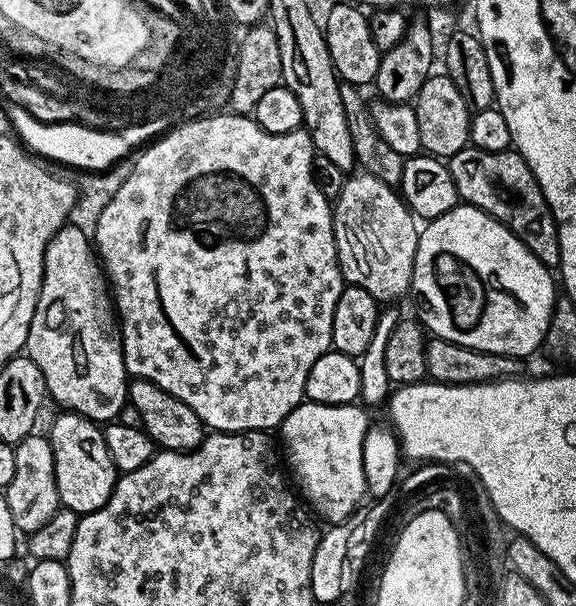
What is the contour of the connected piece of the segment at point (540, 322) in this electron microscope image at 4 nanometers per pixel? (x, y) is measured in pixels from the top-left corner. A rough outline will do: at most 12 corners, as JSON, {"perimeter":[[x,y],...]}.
{"perimeter":[[457,203],[420,229],[432,337],[527,359],[558,285],[501,221]]}

